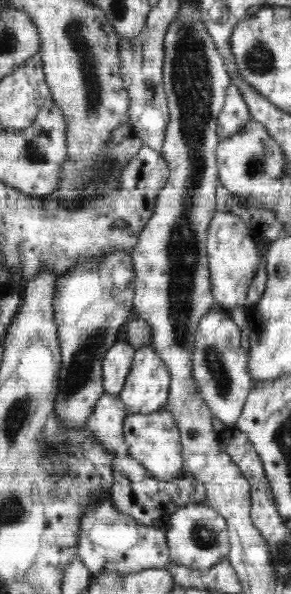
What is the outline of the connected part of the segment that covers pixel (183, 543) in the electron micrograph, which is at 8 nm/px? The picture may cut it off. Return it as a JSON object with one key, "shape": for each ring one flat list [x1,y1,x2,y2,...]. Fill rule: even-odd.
{"shape":[[203,502,179,507,171,515,165,531,170,562,195,572,208,571,217,566,217,563,227,558,231,547,226,520,213,507]]}

